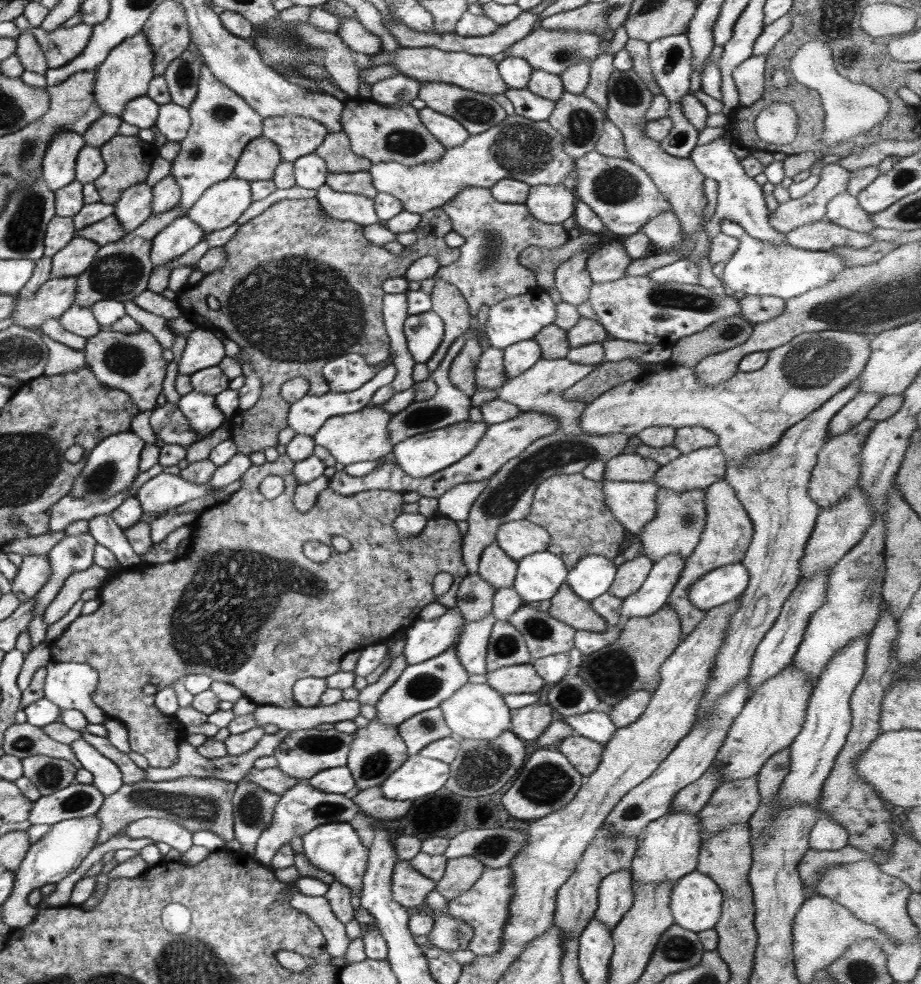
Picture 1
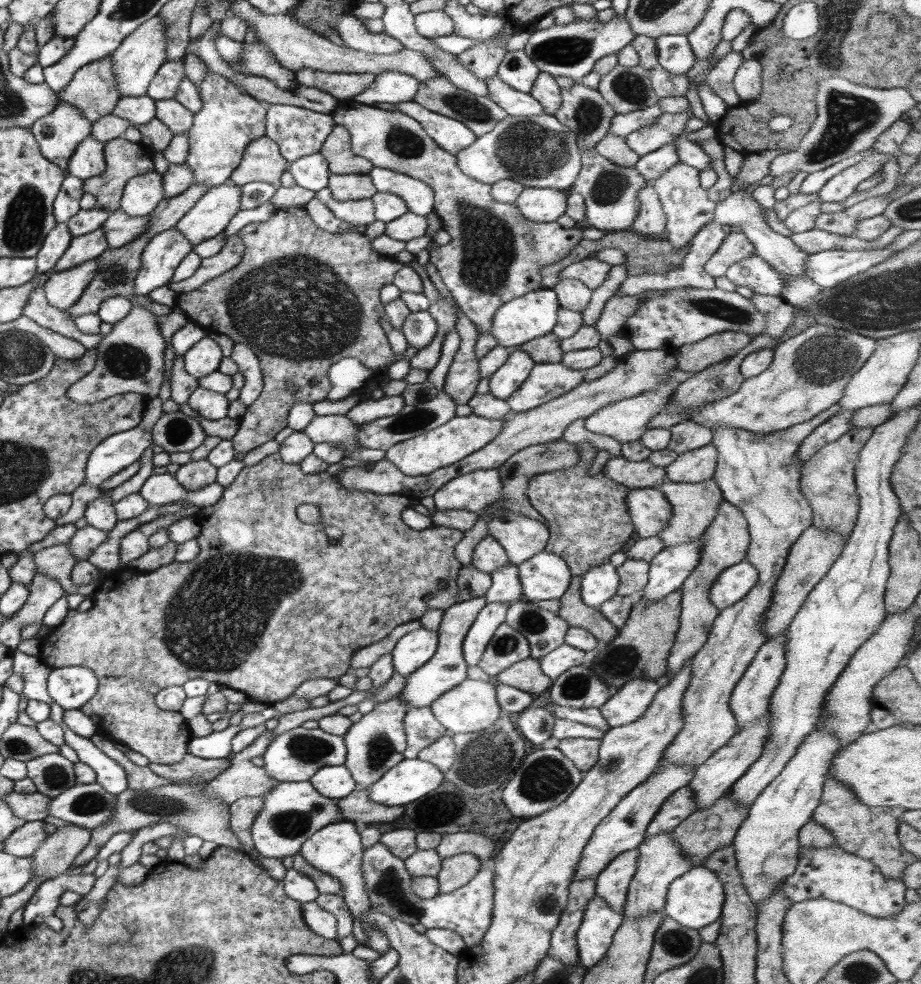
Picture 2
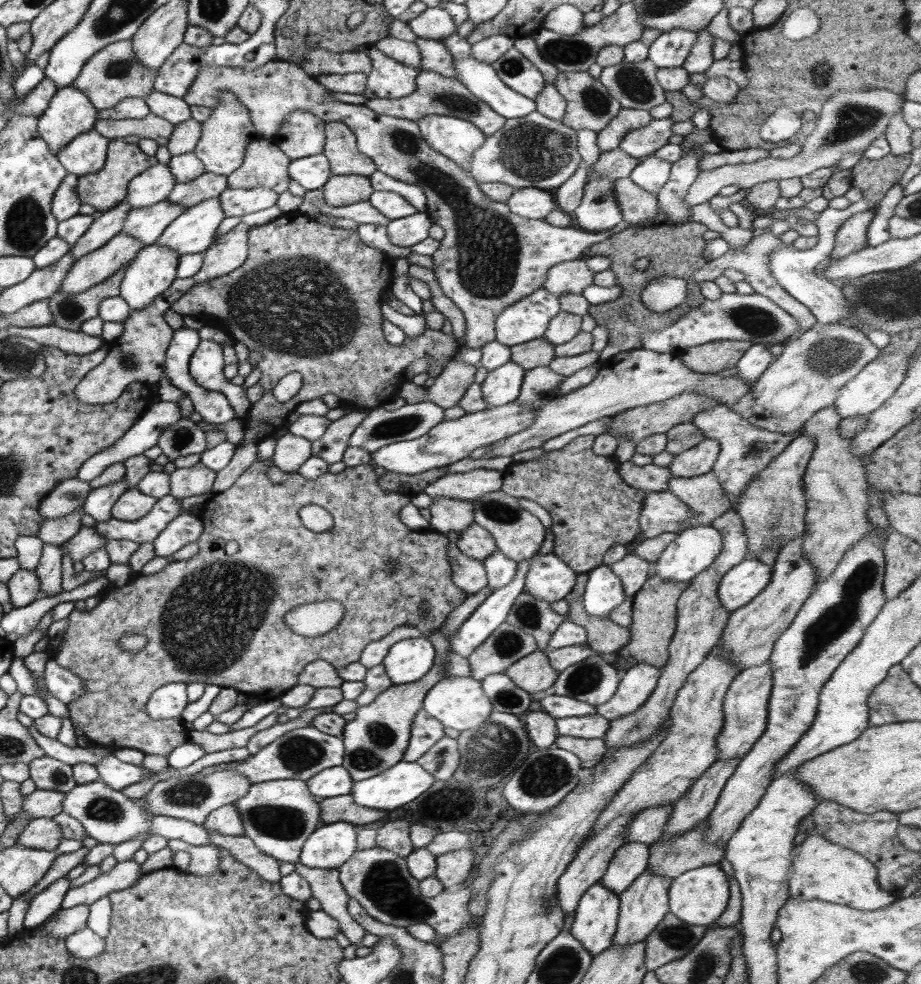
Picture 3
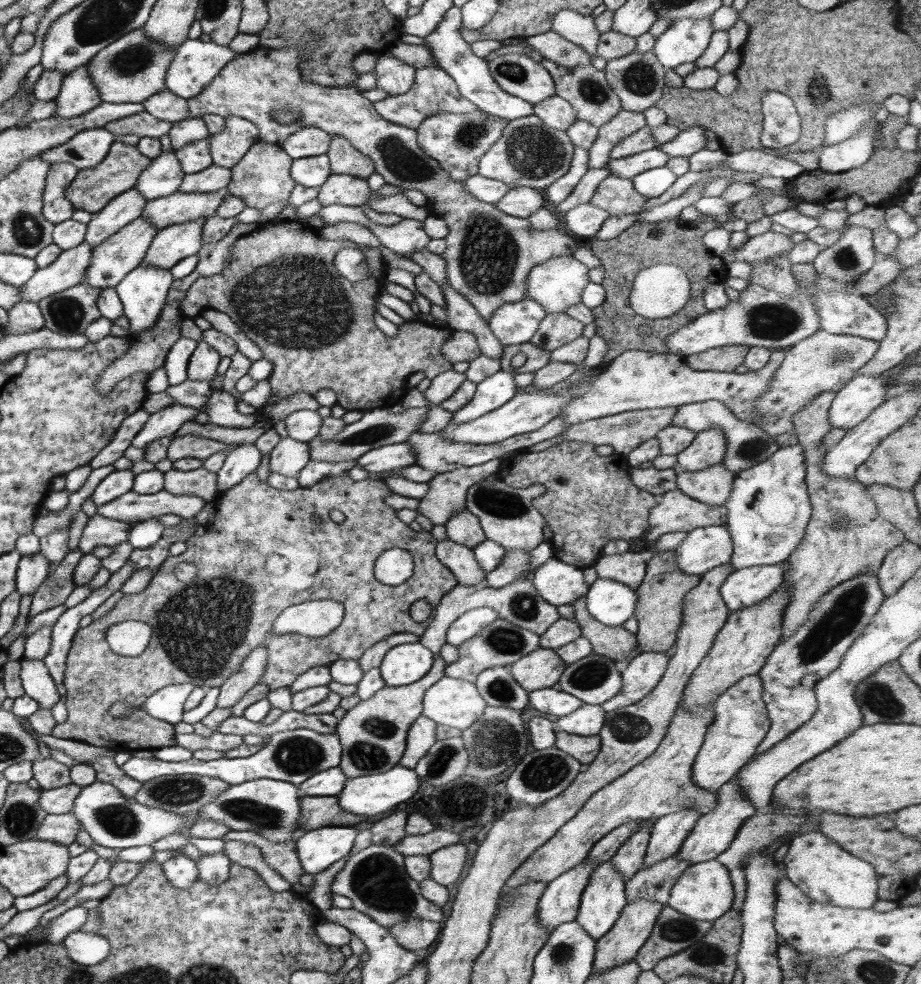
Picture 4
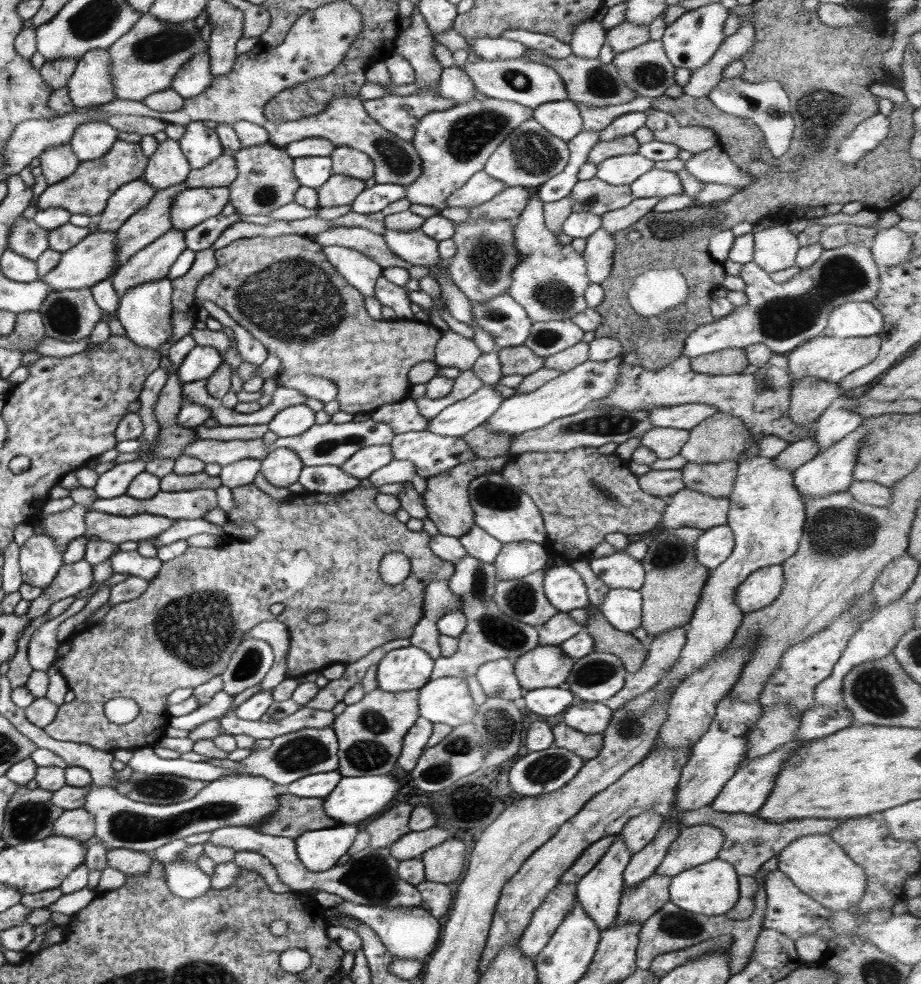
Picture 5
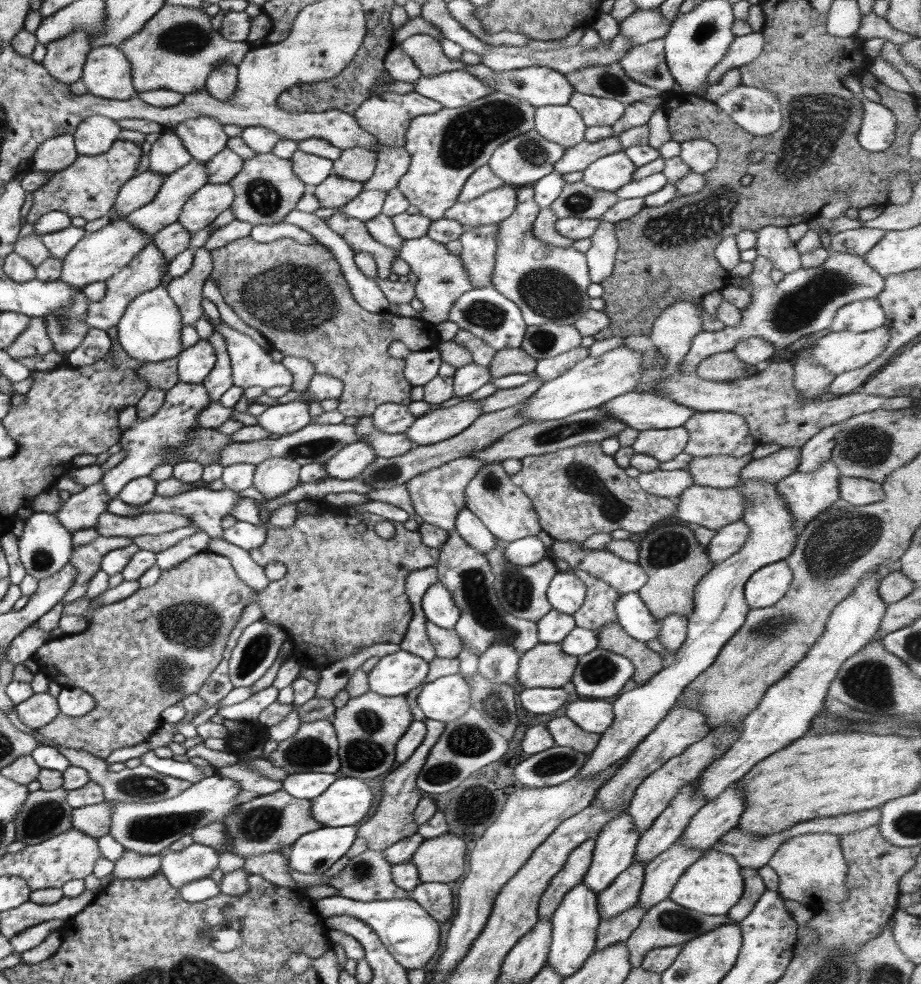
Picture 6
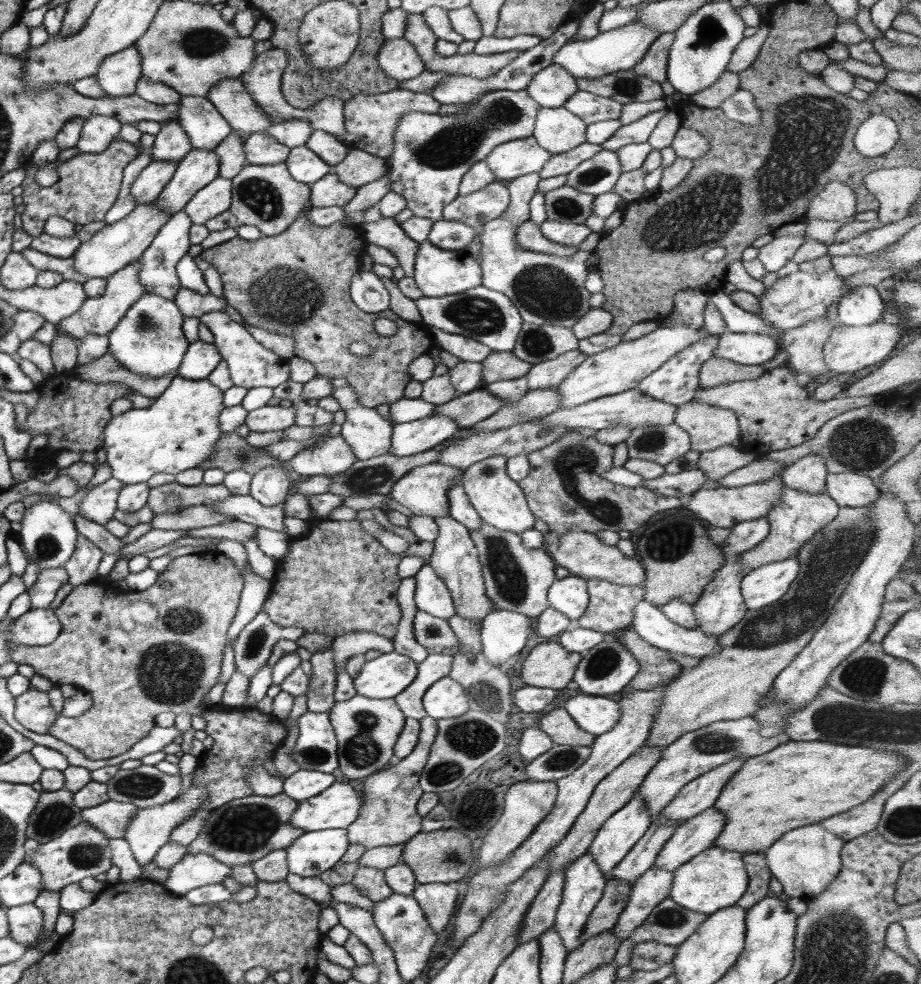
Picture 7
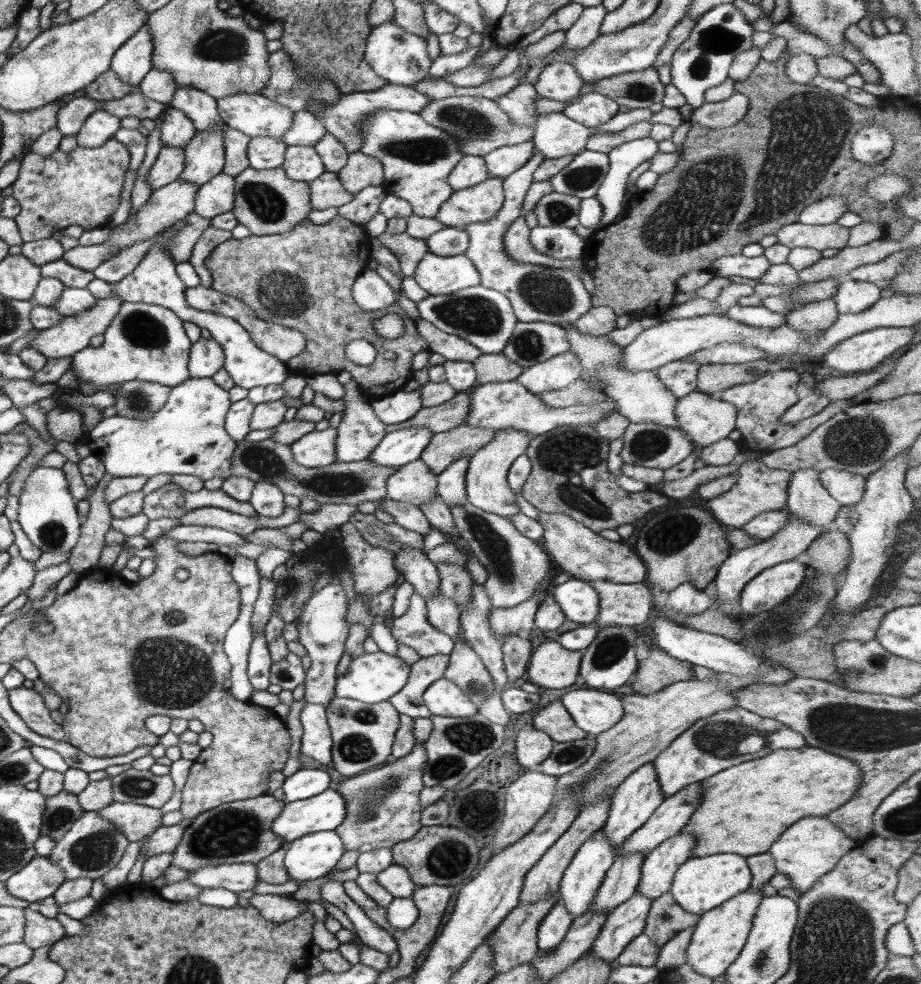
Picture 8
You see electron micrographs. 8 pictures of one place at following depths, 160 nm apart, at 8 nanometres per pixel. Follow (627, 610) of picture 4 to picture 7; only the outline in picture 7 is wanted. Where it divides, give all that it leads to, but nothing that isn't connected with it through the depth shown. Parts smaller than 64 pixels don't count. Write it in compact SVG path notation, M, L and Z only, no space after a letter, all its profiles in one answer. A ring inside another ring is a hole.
M642 599L633 610L633 623L630 628L634 629L648 644L656 648L673 652L674 654L685 654L697 659L714 656L719 651L719 640L700 629L687 629L679 624L674 624L662 611L650 601Z

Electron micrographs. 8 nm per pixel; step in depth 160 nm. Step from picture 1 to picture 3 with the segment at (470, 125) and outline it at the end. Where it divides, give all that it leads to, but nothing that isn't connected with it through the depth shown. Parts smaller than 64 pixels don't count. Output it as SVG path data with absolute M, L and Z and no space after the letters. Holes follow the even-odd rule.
M422 71L417 74L416 90L399 100L391 98L373 98L364 105L378 114L395 116L406 120L418 121L423 116L436 114L442 116L455 116L472 121L486 136L498 132L504 126L506 118L494 112L483 100L476 98L460 81L442 76L432 71Z

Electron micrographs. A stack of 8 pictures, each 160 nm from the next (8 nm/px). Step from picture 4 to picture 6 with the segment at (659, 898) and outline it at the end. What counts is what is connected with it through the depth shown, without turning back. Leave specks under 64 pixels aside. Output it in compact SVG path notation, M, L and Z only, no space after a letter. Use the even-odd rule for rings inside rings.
M636 903L632 908L625 910L618 916L613 916L608 920L601 920L597 928L596 944L593 952L612 946L617 942L625 942L632 932L636 930L646 913L647 910Z

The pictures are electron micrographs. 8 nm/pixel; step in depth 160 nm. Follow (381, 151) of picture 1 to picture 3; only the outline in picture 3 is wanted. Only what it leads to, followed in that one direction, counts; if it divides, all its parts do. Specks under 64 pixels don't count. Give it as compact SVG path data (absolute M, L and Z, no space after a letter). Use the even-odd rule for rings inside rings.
M276 59L267 62L258 68L245 69L240 67L214 67L205 66L200 69L194 82L183 96L189 104L205 106L214 110L221 101L221 92L229 90L248 109L252 124L260 138L273 139L281 129L282 123L288 115L295 110L305 110L320 118L325 123L338 121L344 123L353 132L357 140L357 149L371 158L376 165L376 170L388 176L401 180L406 184L415 184L423 189L427 198L426 214L439 224L444 230L444 238L440 247L432 256L434 260L433 274L437 282L452 300L456 307L463 313L466 322L466 334L463 344L466 348L481 348L484 344L495 340L496 318L517 300L532 295L544 286L548 270L566 261L580 259L592 244L598 244L611 236L608 231L586 231L576 227L560 228L548 224L544 219L529 219L510 212L506 203L490 200L479 187L479 182L447 156L436 152L428 146L422 138L417 121L406 120L378 114L366 105L344 103L333 99L326 87L310 76L302 66L288 61Z

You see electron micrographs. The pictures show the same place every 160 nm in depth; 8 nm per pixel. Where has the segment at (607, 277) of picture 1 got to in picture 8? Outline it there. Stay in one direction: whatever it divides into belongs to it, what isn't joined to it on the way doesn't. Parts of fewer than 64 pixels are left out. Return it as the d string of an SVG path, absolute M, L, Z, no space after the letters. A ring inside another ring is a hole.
M535 148L532 158L503 179L504 204L491 219L464 225L469 246L465 256L476 266L481 277L481 286L504 294L513 307L514 316L521 322L544 322L564 326L574 325L588 310L593 308L592 296L580 281L580 274L572 269L554 269L532 264L520 264L510 259L504 251L504 233L520 217L525 194L534 182L533 172L546 157Z

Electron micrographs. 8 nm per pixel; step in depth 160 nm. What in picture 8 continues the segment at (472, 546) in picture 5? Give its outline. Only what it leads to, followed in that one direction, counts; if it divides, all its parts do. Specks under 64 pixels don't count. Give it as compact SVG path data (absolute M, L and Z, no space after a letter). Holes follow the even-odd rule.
M462 457L449 464L440 474L437 474L437 493L448 505L459 507L467 501L467 482L465 481L468 470L469 458Z

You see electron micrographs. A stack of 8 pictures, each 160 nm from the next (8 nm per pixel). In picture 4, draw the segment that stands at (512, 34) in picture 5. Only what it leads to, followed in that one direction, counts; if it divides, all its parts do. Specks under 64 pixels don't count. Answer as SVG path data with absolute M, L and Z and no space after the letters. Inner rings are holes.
M552 30L544 34L529 36L526 38L526 41L544 59L552 60L553 63L560 66L572 67L574 65L592 63L592 57L582 47L566 40L563 36Z

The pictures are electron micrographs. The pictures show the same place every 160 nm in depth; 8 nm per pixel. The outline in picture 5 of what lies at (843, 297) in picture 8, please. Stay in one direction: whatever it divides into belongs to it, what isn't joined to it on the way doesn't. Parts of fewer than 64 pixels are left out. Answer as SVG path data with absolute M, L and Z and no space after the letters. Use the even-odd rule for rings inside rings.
M871 301L846 302L832 310L822 335L852 338L878 335L883 328L882 314Z

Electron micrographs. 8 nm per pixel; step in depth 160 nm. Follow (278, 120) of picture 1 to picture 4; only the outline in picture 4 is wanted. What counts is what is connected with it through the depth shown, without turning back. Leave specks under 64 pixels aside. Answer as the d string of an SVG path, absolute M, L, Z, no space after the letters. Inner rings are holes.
M305 126L293 132L280 146L293 158L327 154L331 135L315 126Z

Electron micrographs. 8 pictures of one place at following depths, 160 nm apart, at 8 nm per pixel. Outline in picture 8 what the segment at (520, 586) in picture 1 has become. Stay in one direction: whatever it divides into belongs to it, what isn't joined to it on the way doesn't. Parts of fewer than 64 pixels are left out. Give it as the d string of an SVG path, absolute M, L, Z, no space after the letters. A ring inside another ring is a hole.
M571 578L563 584L553 584L548 593L556 599L568 620L583 625L597 620L599 594L589 581Z

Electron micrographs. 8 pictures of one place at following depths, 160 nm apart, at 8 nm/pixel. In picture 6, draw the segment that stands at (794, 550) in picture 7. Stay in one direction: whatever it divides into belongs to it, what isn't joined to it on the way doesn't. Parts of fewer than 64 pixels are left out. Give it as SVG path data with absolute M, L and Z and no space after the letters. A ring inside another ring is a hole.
M830 460L823 462L814 472L798 472L796 470L775 483L778 494L784 499L788 508L790 508L792 518L794 518L794 522L792 522L794 531L798 534L802 532L808 523L812 523L814 518L830 508L839 499L840 477L838 467Z

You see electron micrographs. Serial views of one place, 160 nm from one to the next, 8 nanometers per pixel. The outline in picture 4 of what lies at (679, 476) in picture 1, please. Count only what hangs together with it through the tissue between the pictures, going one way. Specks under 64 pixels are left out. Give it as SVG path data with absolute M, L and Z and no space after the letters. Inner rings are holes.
M719 428L697 432L695 439L677 454L677 465L687 471L699 471L722 463L727 440Z

